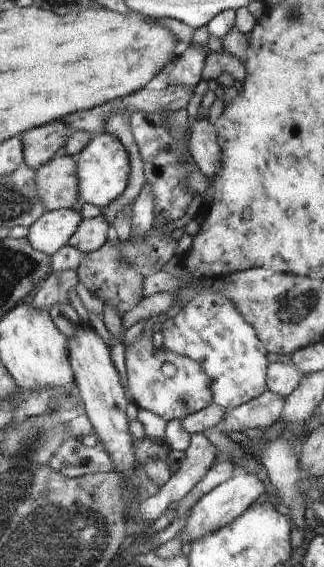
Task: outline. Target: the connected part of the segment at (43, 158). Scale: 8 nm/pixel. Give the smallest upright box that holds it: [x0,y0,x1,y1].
[21,120,73,169]

